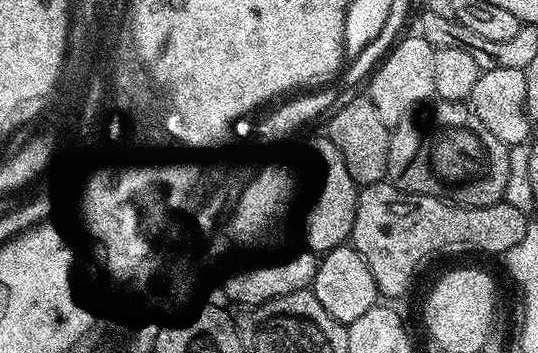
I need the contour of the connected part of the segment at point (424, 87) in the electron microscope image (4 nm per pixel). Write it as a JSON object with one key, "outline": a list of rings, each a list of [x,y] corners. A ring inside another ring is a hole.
{"outline":[[[420,35],[402,36],[389,50],[387,56],[368,78],[367,95],[379,111],[379,119],[390,127],[398,125],[405,117],[410,117],[426,104],[435,94],[435,55],[431,43]]]}

